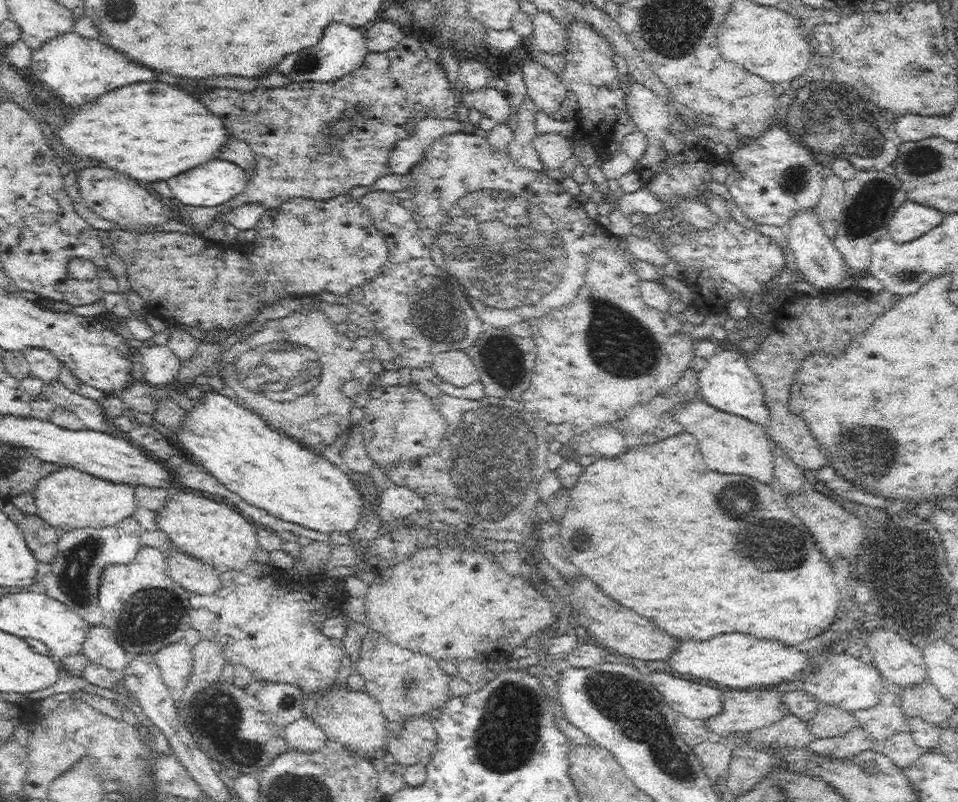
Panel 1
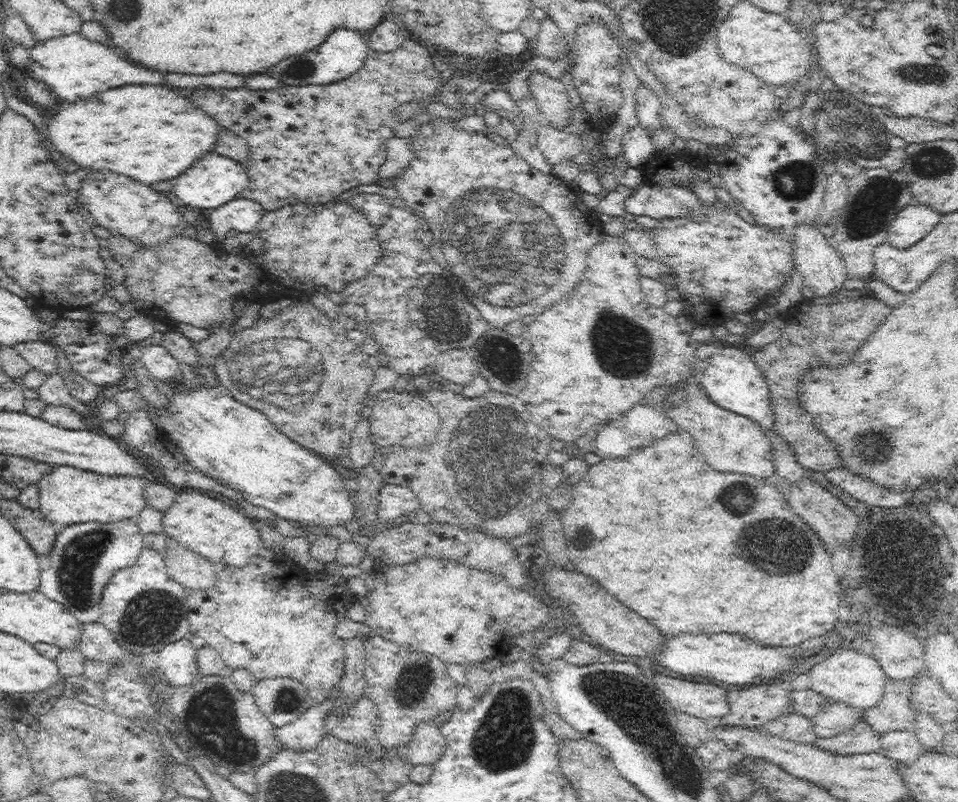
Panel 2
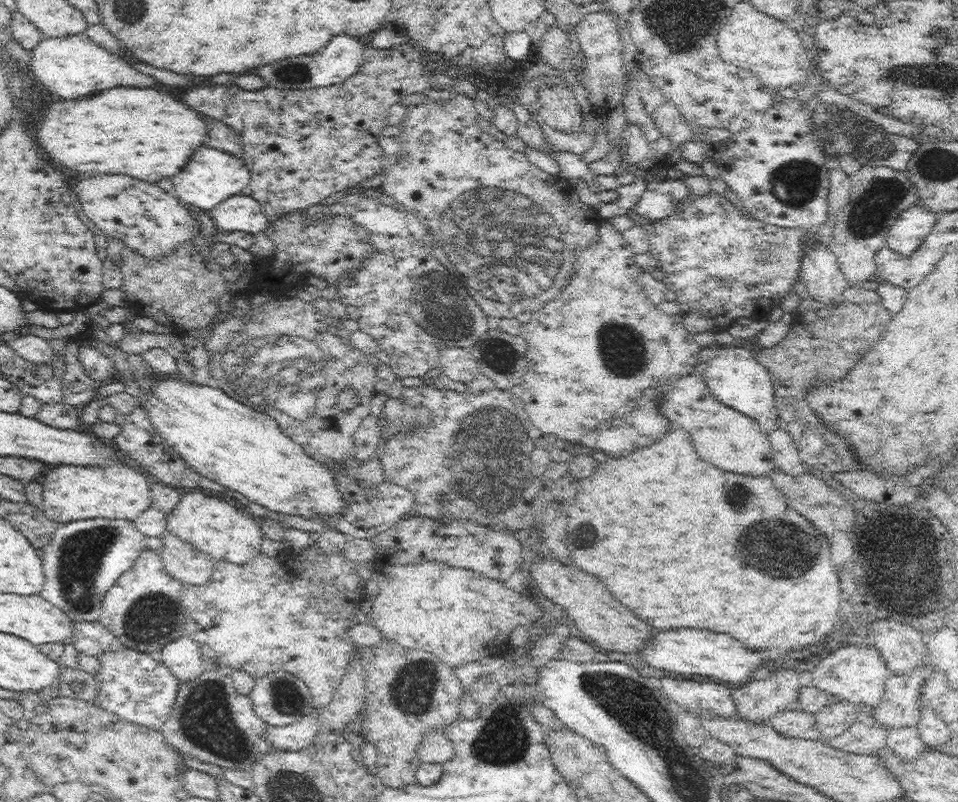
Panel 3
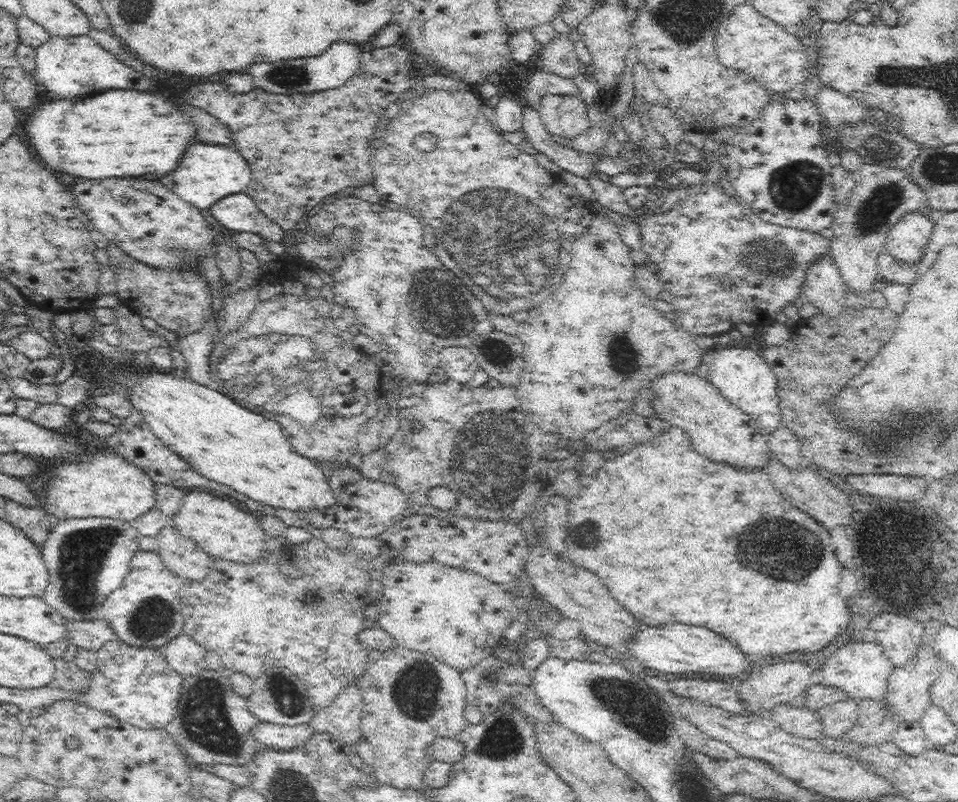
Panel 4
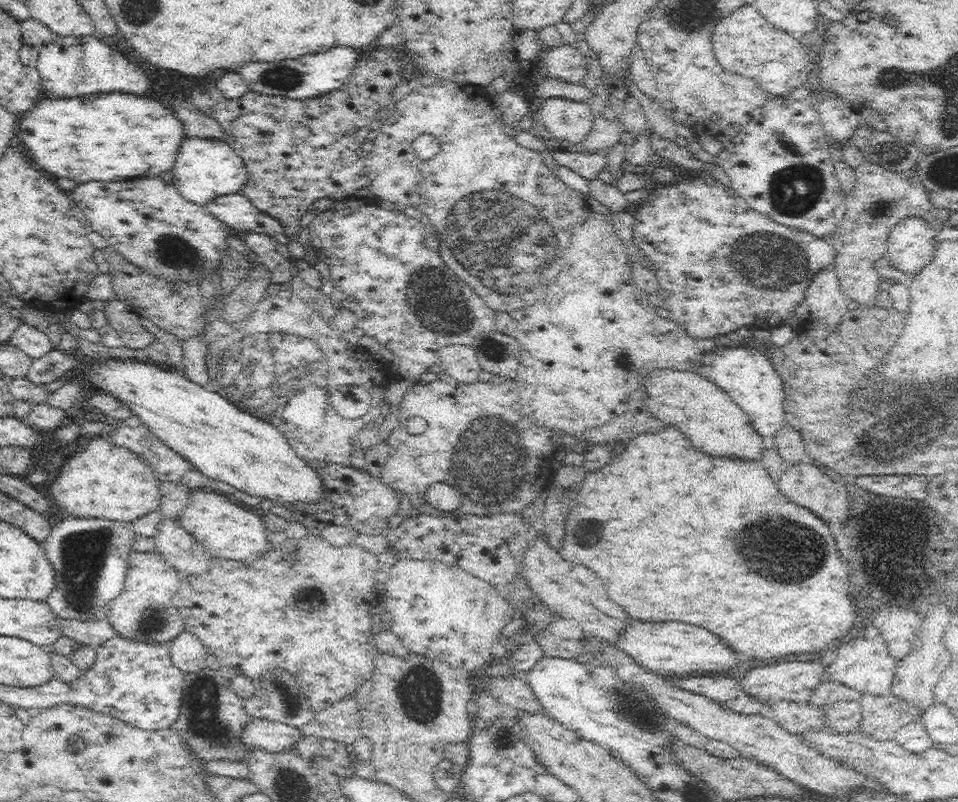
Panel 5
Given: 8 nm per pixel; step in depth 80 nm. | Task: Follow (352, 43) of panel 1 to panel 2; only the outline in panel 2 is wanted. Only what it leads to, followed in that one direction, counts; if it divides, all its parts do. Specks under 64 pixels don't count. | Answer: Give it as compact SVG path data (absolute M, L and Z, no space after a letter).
M334 30L322 46L318 46L314 52L304 52L302 56L296 56L298 60L284 58L276 66L268 70L268 75L277 78L280 84L290 86L306 86L308 84L326 85L338 82L354 74L365 63L369 49L367 36L355 30Z

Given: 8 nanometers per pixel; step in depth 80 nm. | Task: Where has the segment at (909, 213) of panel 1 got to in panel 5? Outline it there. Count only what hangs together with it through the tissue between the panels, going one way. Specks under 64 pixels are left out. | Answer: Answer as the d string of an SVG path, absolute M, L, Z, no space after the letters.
M904 218L887 239L890 263L911 280L934 258L934 230L922 218Z

